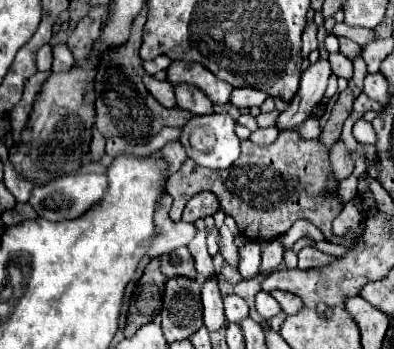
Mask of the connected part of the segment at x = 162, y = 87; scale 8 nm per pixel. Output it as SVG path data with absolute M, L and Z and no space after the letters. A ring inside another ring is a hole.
M144 75L144 85L146 89L156 97L156 101L164 107L174 107L176 105L176 99L174 99L174 89L168 81L158 81L154 79L152 75Z

